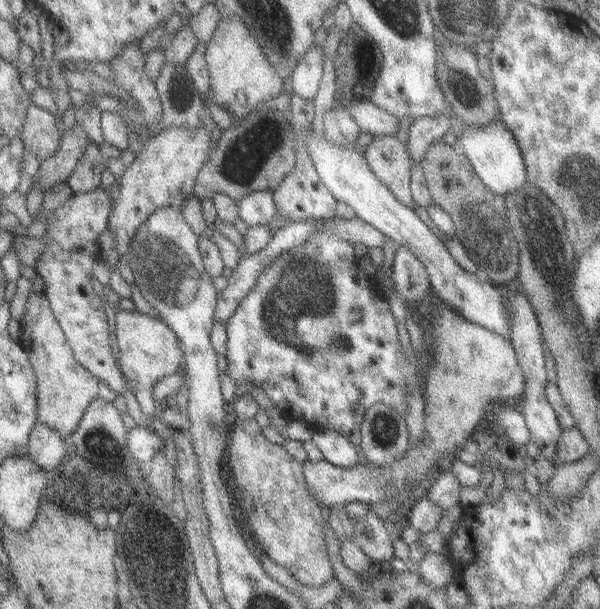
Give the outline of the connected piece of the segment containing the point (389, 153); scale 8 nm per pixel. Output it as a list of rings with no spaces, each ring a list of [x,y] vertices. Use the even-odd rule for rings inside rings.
[[[376,136],[364,148],[363,158],[377,180],[400,203],[412,208],[409,175],[414,163],[405,146],[394,136]]]

